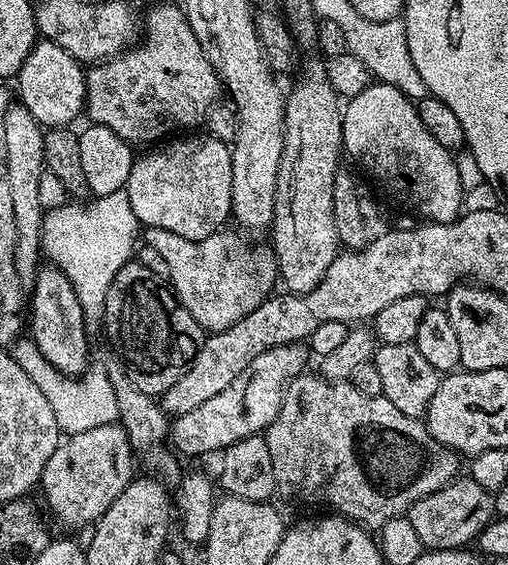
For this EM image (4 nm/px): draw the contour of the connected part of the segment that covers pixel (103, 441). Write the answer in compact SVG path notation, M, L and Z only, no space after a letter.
M108 422L99 428L87 428L87 432L68 435L51 452L51 460L41 473L39 490L45 493L51 509L65 526L80 528L96 523L107 508L115 502L119 492L133 481L135 453L129 444L125 427Z

